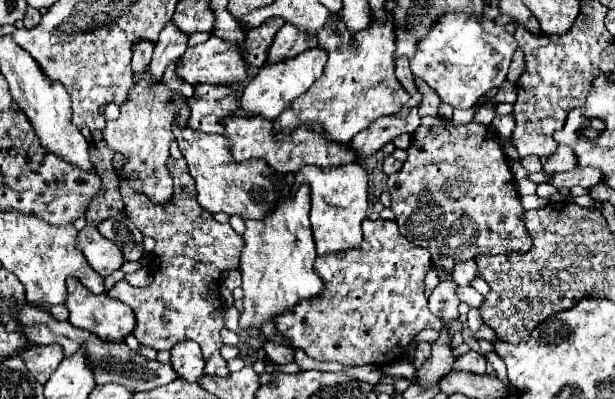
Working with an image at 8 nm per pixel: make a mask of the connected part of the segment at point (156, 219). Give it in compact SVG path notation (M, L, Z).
M170 157L166 167L170 169L170 175L174 179L174 197L170 201L166 201L166 205L158 205L158 203L150 201L150 197L144 197L142 193L130 189L130 185L126 183L126 177L120 177L120 191L122 191L122 201L124 201L126 213L130 215L132 223L142 231L142 235L150 235L156 241L156 247L152 251L152 265L150 265L152 283L148 287L130 287L130 285L126 285L126 281L120 281L108 291L108 295L114 299L120 299L122 303L132 307L132 311L136 315L134 337L142 345L162 351L162 349L172 349L174 343L192 339L192 341L200 343L200 347L202 347L202 353L206 359L206 375L228 377L226 361L220 355L220 349L224 345L220 339L220 331L224 329L224 321L222 321L224 307L218 297L218 281L226 269L238 269L244 241L238 233L234 233L234 229L228 223L218 223L212 213L204 211L198 205L194 179L190 177L190 171L188 171L188 165L184 159Z

